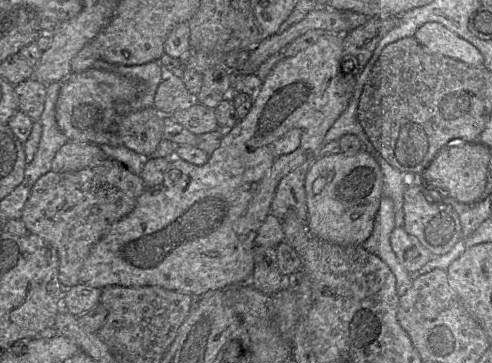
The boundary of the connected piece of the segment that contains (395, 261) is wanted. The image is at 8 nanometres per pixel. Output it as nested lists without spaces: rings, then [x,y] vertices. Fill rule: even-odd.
[[[388,202],[379,214],[372,236],[362,244],[363,248],[382,259],[398,277],[401,300],[413,286],[413,276],[403,266],[393,246],[393,232],[397,226],[397,213]]]

